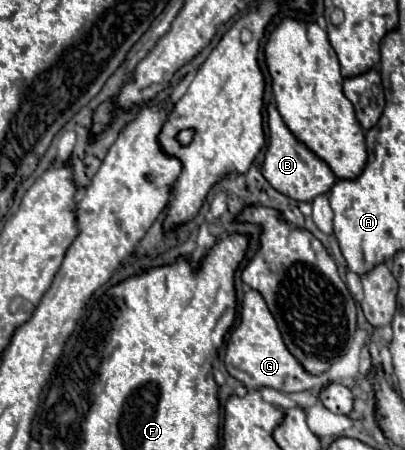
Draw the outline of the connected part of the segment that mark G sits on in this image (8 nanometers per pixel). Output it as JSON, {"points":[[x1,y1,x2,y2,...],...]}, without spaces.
{"points":[[248,289,244,293,242,311,240,311,240,323,230,333,230,339,226,343,226,355,224,355,226,371,242,381,248,389,260,389,260,387,274,387,284,393,292,391,308,391,328,381,328,373,322,375,308,375,300,363,292,357,292,353,286,349,282,335,276,327,276,321,272,313,268,311,262,295,254,289]]}

